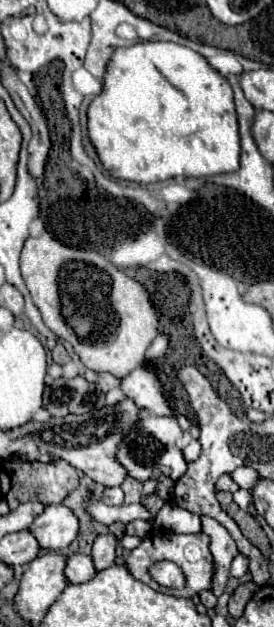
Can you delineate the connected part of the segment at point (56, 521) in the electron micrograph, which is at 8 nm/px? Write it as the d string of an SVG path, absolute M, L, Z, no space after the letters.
M50 504L40 516L36 516L30 532L36 536L40 548L64 550L78 536L80 522L74 510L70 510L68 506Z

